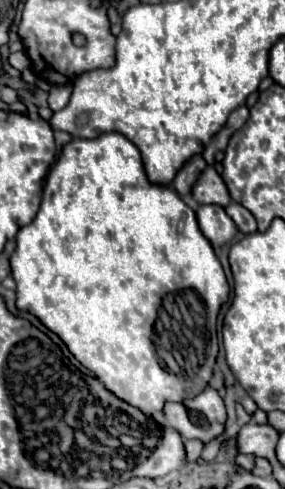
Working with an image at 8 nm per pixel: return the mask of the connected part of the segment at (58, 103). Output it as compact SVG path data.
M64 84L64 86L52 86L48 92L48 104L52 110L62 110L72 94L72 84Z

